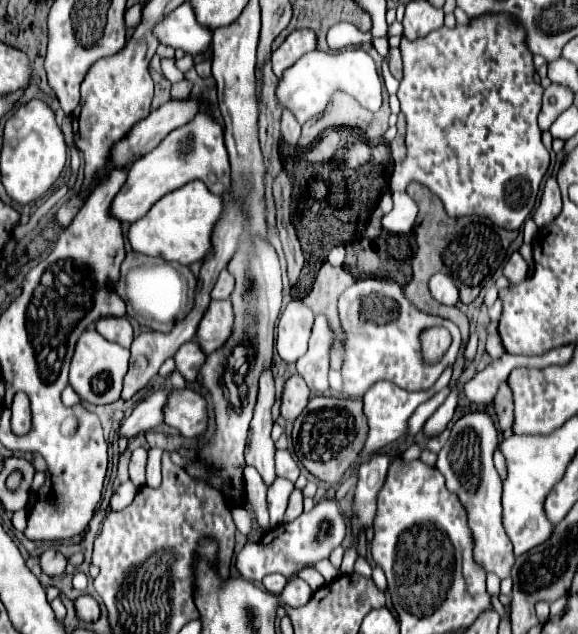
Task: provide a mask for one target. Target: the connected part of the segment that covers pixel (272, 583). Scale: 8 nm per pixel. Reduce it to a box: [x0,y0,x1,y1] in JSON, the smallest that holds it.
[263,573,287,595]

